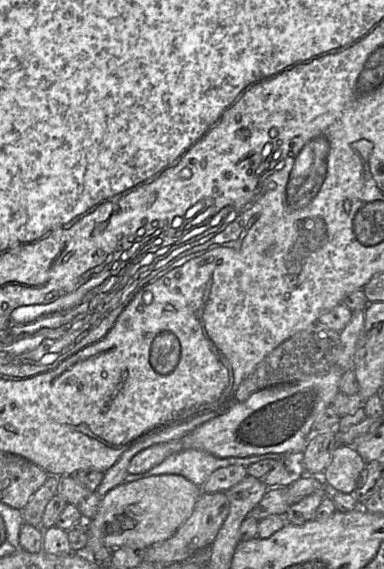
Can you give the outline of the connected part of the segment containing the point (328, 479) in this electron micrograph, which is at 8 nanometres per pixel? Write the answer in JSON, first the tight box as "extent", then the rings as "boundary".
{"extent":[321,446,365,494],"boundary":[[[337,446],[321,477],[330,488],[350,494],[355,489],[360,473],[365,466],[365,460],[353,447]]]}

